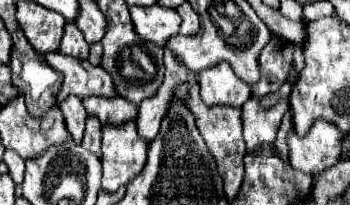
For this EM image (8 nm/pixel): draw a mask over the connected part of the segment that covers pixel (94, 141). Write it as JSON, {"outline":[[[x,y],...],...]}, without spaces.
{"outline":[[[88,116],[82,146],[88,148],[90,152],[94,152],[94,154],[98,156],[98,160],[100,160],[100,156],[102,156],[102,152],[100,152],[100,144],[102,144],[102,126],[100,126],[100,122],[98,122],[96,116]]]}

